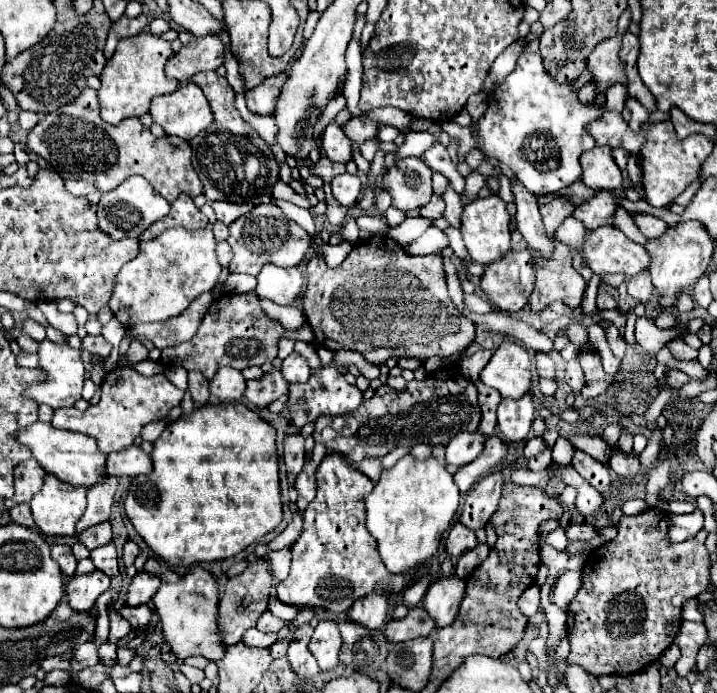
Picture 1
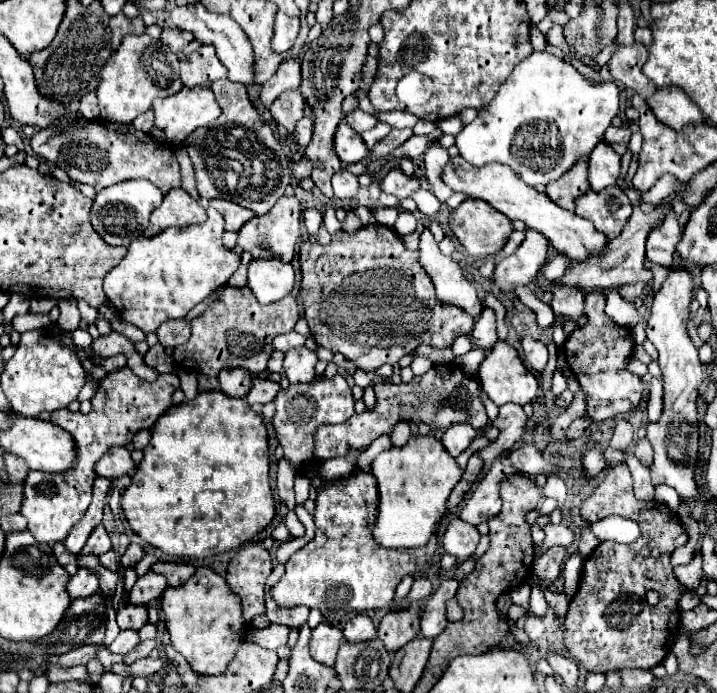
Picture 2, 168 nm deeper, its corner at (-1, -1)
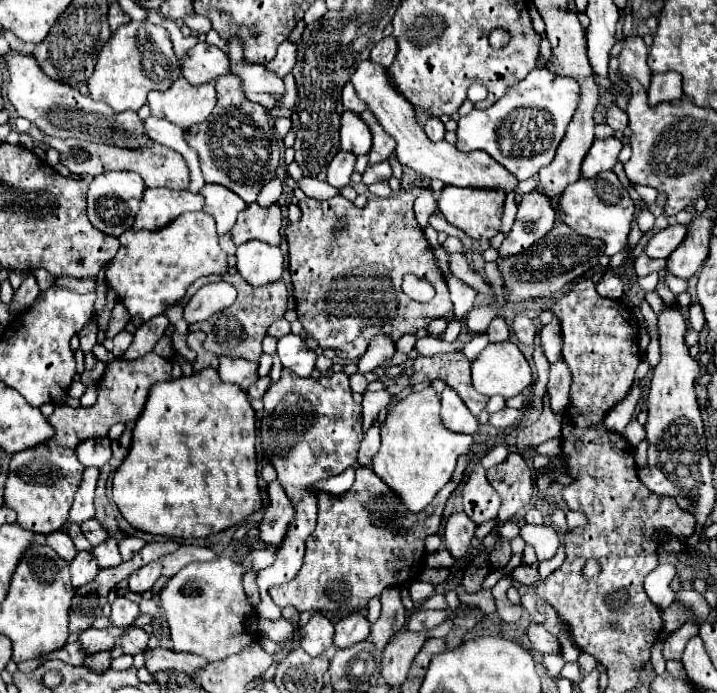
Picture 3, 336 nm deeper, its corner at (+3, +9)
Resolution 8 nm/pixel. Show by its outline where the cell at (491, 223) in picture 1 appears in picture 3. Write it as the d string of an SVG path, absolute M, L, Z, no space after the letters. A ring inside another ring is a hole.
M444 186L438 200L438 208L452 226L464 230L470 238L490 240L500 230L504 196L506 196L504 190L468 190L468 188L458 188L458 186Z

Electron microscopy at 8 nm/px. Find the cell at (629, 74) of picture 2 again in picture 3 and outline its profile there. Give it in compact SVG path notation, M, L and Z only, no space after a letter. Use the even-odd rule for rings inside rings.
M640 36L626 38L626 46L618 56L620 70L628 76L634 76L644 88L650 86L650 76L652 76L652 70L648 68L646 58L648 58L648 48L644 40Z

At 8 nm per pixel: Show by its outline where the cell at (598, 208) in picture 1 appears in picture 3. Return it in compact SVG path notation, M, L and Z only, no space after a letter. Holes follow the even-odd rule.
M602 172L596 178L580 178L578 182L566 186L566 190L560 194L556 202L560 216L558 220L568 224L574 232L590 238L598 238L606 242L606 256L612 256L616 252L622 252L628 242L630 234L630 222L634 218L634 202L628 194L628 190L620 184L614 172Z

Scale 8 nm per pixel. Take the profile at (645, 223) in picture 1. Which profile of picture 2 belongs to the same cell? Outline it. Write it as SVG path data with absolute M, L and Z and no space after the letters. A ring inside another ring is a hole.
M668 214L668 218L652 228L652 232L648 234L648 240L646 240L646 258L656 262L656 264L662 264L662 266L670 266L672 260L674 260L674 252L676 252L676 244L680 240L680 224L678 224L678 218L676 214Z

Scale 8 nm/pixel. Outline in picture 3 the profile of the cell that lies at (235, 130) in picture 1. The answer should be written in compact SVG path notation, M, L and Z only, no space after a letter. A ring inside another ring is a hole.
M234 74L216 80L218 104L204 124L186 130L186 142L198 152L200 168L206 182L222 184L236 192L246 204L256 202L260 188L270 182L282 164L282 140L272 134L268 112L250 102Z

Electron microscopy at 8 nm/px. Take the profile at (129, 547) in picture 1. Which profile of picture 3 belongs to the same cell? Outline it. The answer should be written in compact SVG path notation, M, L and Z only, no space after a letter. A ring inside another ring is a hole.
M124 538L124 540L120 540L122 560L130 560L142 546L144 546L144 540L140 540L140 538Z

